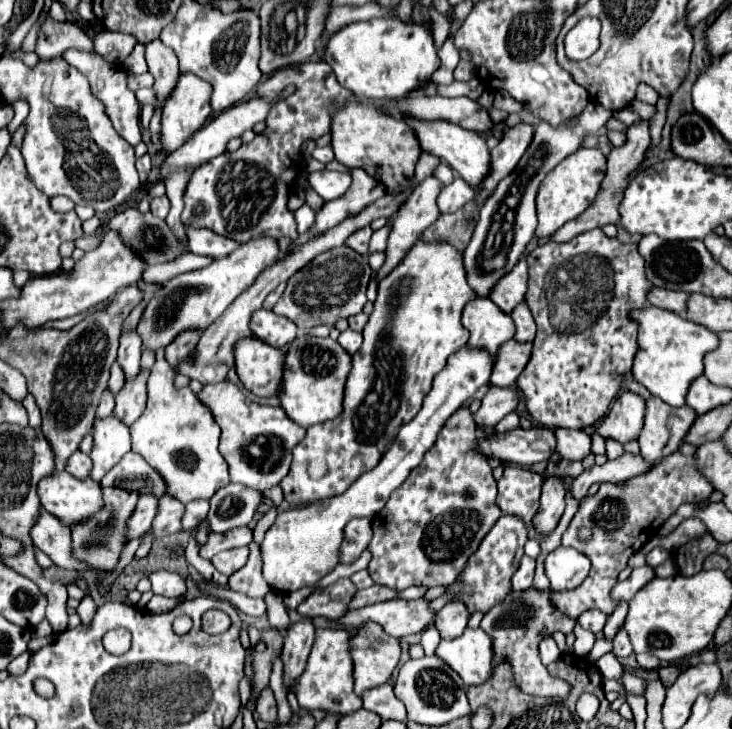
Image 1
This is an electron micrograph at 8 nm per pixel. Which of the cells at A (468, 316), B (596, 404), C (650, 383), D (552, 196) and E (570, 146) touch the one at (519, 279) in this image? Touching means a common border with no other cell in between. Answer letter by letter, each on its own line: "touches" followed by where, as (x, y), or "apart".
A: touches (498, 307)
B: touches (526, 279)
C: apart
D: apart
E: touches (505, 274)

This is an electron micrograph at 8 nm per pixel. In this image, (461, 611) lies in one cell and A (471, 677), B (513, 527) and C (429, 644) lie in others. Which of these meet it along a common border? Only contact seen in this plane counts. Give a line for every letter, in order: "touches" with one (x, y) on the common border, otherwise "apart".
A: touches (455, 637)
B: touches (463, 603)
C: touches (438, 630)

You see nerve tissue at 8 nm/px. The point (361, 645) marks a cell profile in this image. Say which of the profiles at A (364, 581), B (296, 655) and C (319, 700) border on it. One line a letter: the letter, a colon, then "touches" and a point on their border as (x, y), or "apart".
A: apart
B: apart
C: touches (353, 668)

